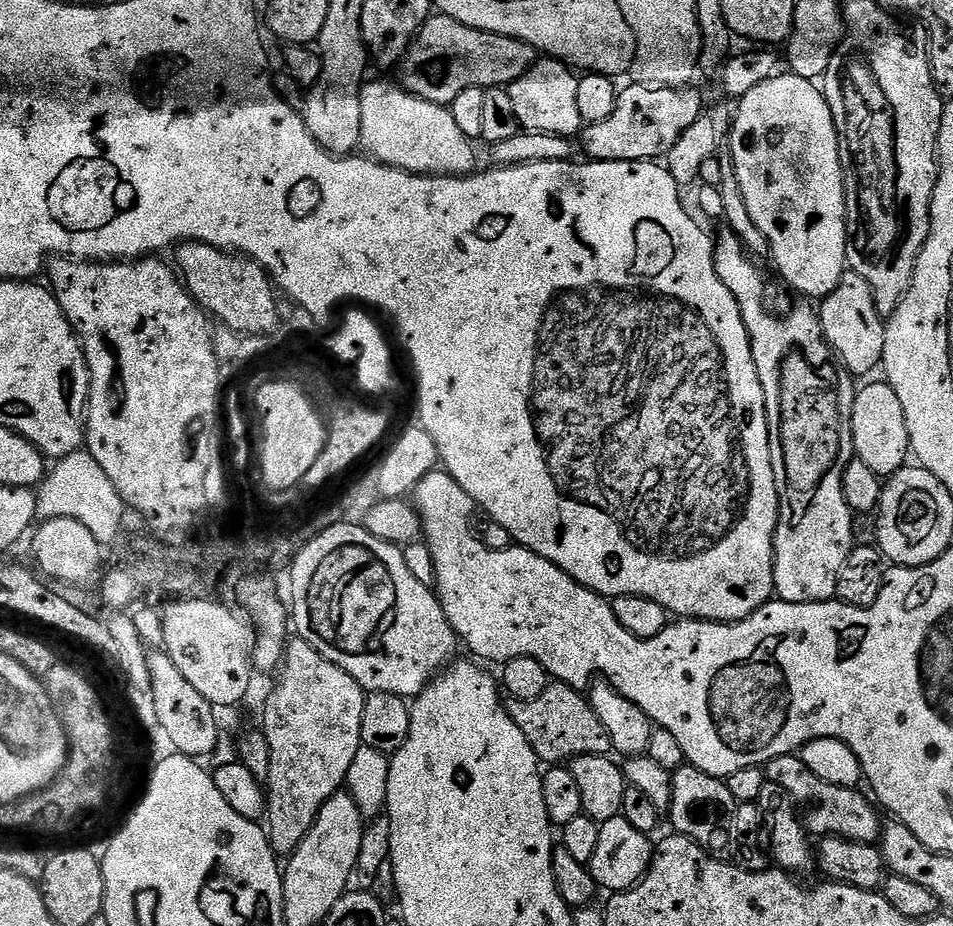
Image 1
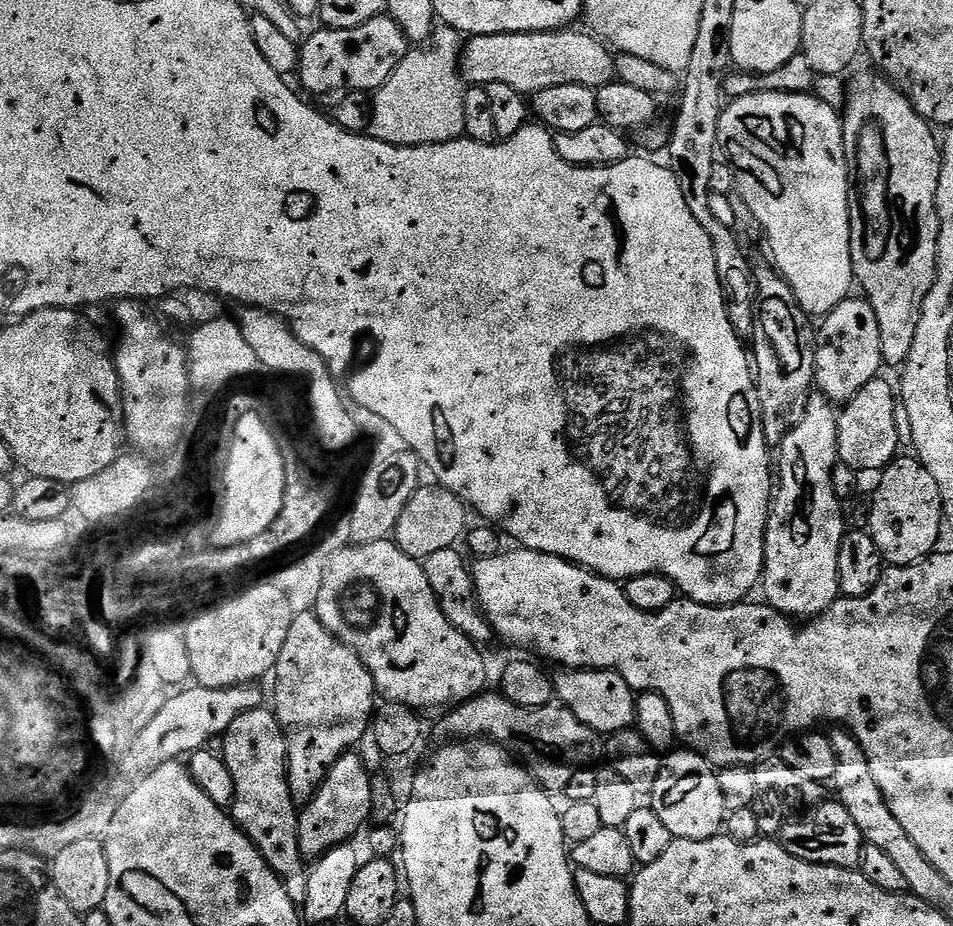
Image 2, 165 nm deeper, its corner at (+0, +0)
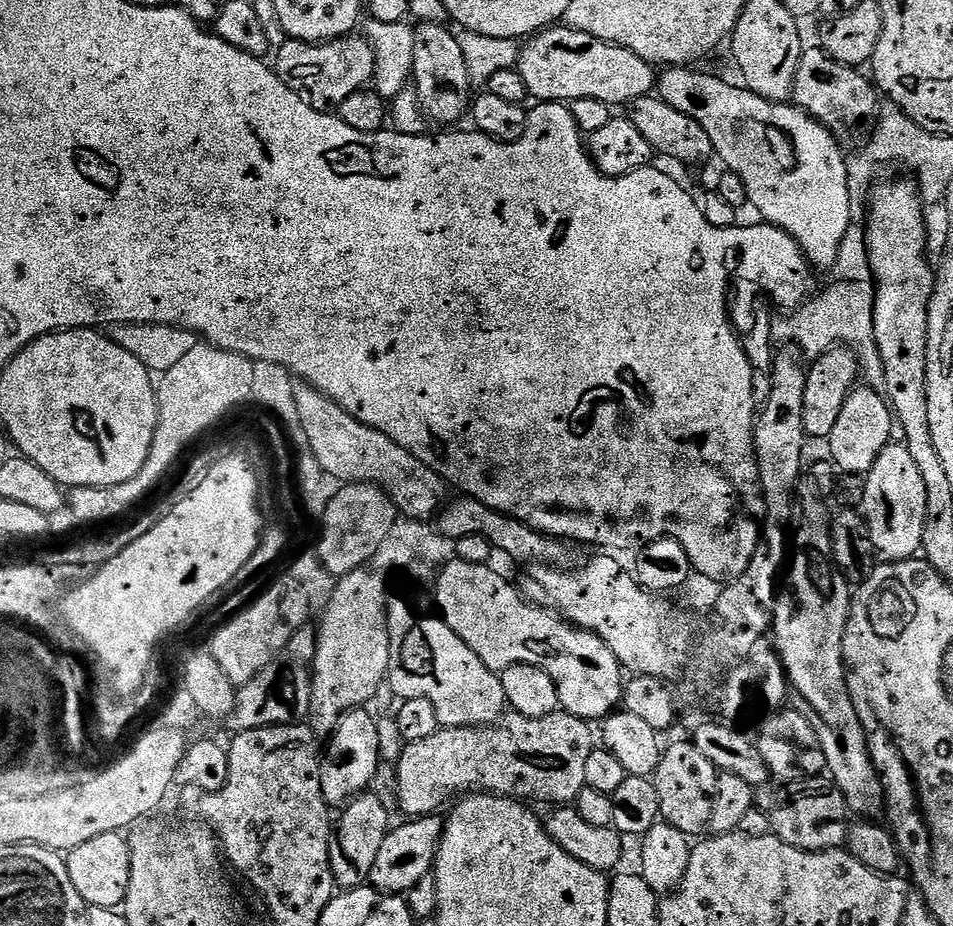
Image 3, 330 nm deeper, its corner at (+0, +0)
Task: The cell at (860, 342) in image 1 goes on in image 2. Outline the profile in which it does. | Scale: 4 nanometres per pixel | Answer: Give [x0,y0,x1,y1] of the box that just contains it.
[816,299,884,406]

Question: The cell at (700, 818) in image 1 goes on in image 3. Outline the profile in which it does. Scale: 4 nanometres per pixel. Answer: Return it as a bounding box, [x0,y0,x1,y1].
[654,740,718,838]

